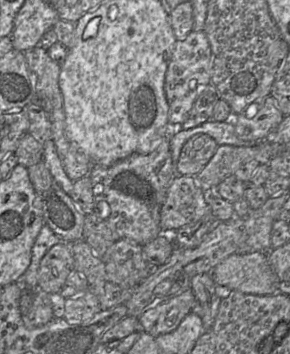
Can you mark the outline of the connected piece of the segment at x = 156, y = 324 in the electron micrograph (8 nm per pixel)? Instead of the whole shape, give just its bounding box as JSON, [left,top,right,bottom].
[138,288,197,337]

